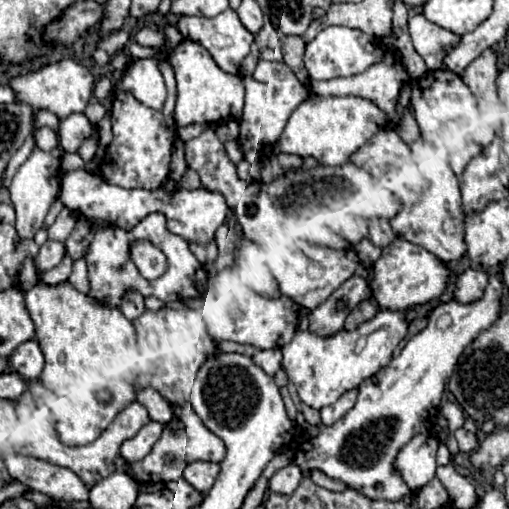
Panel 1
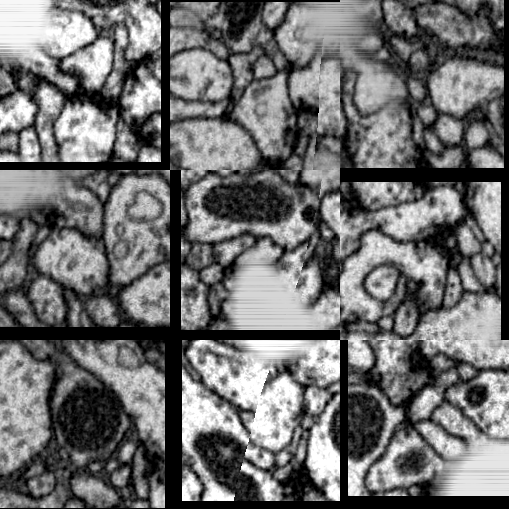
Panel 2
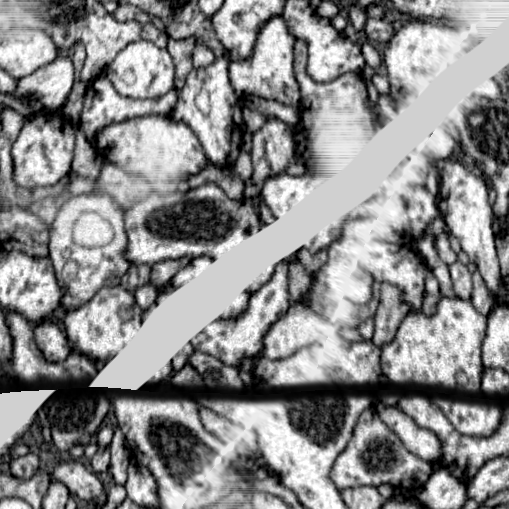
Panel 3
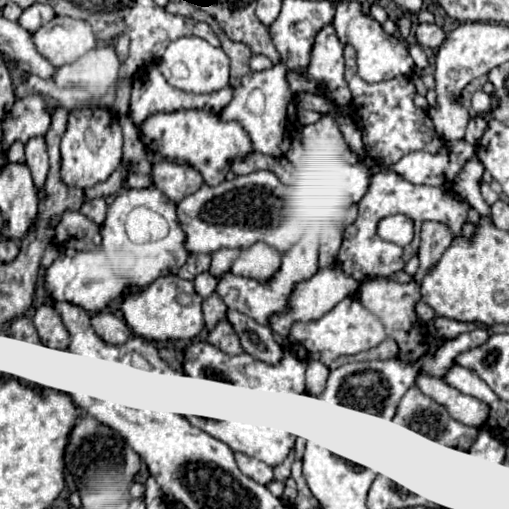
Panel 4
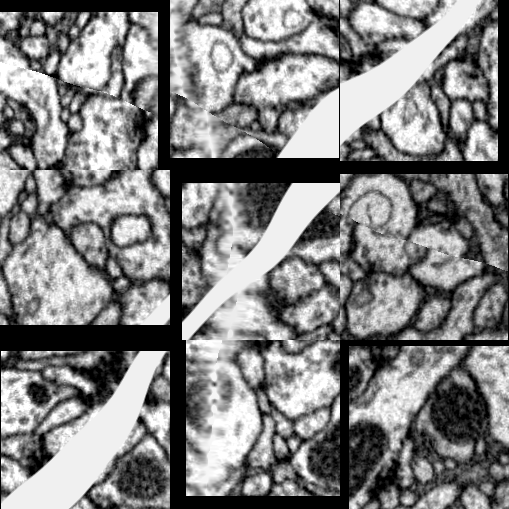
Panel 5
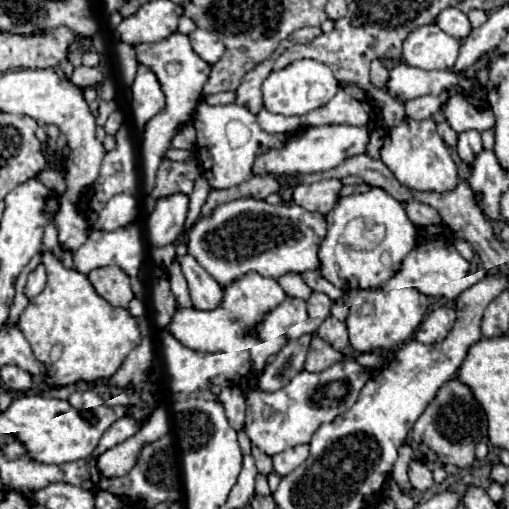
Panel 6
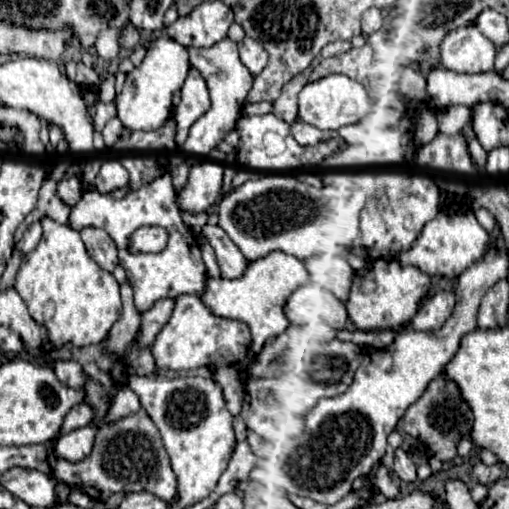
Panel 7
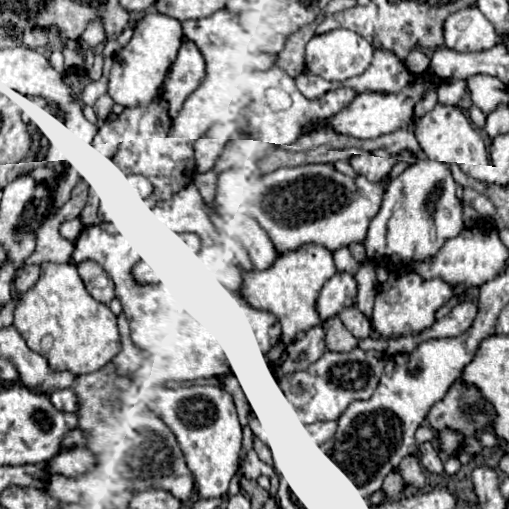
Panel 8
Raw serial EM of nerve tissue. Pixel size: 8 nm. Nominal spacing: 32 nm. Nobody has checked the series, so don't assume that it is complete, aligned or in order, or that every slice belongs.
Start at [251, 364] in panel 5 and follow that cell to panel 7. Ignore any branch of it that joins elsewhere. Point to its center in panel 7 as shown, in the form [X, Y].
[230, 378]

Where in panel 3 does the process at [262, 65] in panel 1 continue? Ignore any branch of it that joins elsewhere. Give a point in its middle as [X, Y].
[201, 57]

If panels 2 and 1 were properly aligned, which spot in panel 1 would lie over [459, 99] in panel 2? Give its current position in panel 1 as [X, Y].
[60, 101]

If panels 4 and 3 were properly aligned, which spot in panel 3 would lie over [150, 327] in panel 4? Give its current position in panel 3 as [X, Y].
[90, 342]

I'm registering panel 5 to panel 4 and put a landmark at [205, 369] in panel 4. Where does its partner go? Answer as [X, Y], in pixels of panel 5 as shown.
[355, 370]

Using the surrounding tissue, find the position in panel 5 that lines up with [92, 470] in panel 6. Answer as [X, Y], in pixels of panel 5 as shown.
[34, 445]

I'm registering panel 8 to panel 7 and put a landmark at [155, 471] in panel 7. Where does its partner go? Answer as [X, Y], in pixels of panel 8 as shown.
[169, 469]

